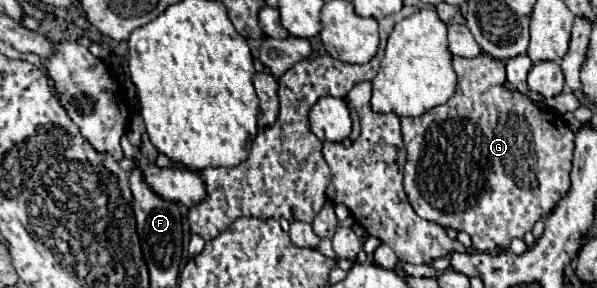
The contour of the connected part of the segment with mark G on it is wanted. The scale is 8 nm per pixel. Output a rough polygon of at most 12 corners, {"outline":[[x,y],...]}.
{"outline":[[453,57],[403,117],[415,213],[495,253],[569,191],[573,133]]}

